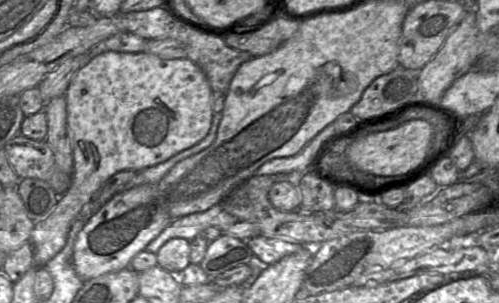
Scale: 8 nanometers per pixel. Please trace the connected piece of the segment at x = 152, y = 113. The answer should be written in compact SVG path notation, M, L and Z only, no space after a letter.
M107 51L90 56L71 79L65 93L74 161L72 183L68 191L58 197L51 214L34 224L30 243L35 266L45 266L63 249L73 221L112 175L123 170L142 171L202 141L212 125L212 92L202 69L188 58L163 59L146 51Z

